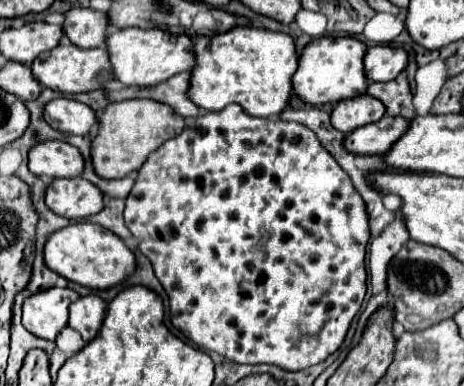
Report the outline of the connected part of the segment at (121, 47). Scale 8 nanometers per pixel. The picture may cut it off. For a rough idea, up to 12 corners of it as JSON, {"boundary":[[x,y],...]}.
{"boundary":[[159,28],[107,36],[115,78],[153,86],[191,72],[195,44]]}

